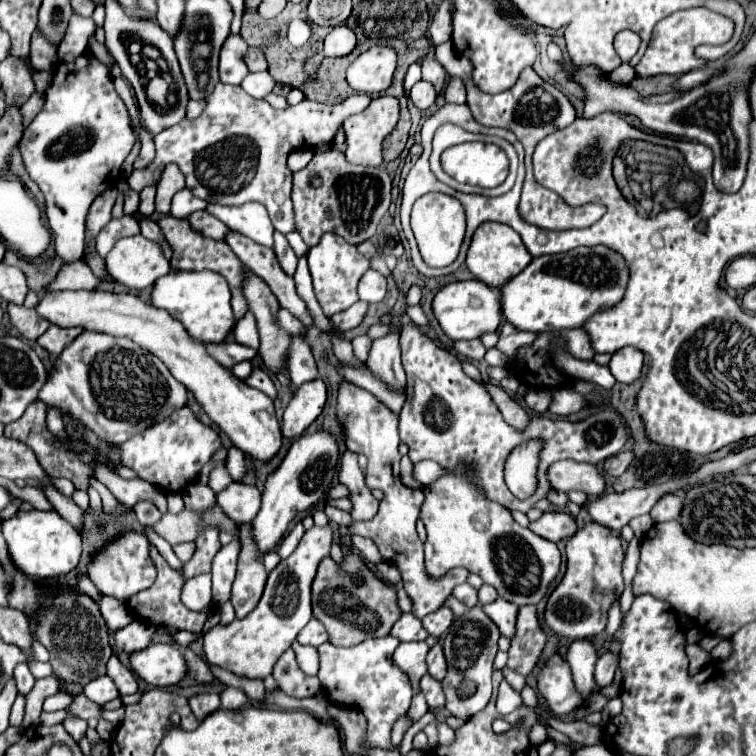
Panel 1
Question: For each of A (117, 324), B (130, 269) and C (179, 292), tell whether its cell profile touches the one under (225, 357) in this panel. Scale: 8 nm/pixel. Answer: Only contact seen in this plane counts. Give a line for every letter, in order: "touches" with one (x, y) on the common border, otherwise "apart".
A: touches (213, 358)
B: apart
C: touches (217, 343)

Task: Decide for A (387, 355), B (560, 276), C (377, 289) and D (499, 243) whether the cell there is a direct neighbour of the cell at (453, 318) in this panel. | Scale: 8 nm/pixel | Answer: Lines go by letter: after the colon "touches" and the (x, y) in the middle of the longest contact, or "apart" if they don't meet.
A: apart
B: touches (501, 304)
C: apart
D: touches (485, 283)

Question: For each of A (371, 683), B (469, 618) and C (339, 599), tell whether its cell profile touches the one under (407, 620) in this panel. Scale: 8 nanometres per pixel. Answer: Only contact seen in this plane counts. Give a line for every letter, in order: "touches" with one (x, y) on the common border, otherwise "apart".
A: touches (396, 637)
B: apart
C: touches (394, 623)

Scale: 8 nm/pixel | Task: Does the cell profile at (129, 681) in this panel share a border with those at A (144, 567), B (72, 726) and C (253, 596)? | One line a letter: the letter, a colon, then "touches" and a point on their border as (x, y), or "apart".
A: apart
B: apart
C: apart

